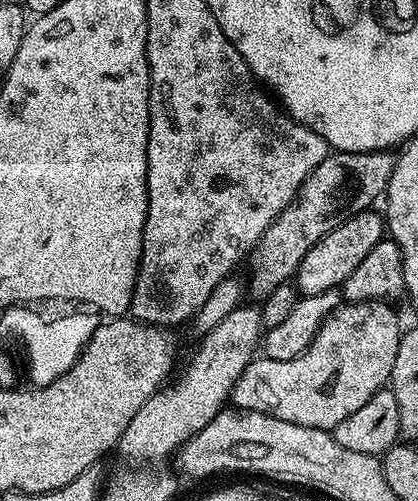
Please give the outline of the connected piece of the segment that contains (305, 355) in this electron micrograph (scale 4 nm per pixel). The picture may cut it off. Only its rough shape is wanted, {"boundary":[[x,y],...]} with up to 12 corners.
{"boundary":[[345,302],[282,367],[332,431],[389,386],[402,326]]}

